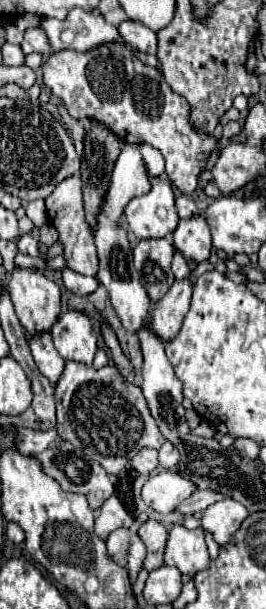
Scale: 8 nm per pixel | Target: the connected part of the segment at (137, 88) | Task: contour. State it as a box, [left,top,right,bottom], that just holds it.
[42,44,218,194]

